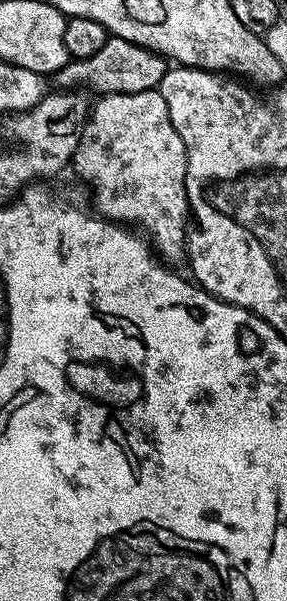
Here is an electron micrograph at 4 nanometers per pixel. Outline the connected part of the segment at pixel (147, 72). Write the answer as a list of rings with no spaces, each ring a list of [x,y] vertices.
[[[108,35],[105,46],[101,46],[101,50],[93,54],[93,58],[68,59],[61,70],[54,72],[54,87],[59,90],[86,90],[99,96],[154,92],[158,89],[161,78],[165,78],[168,67],[168,61],[160,52],[137,46],[133,42],[125,42],[125,38]]]

